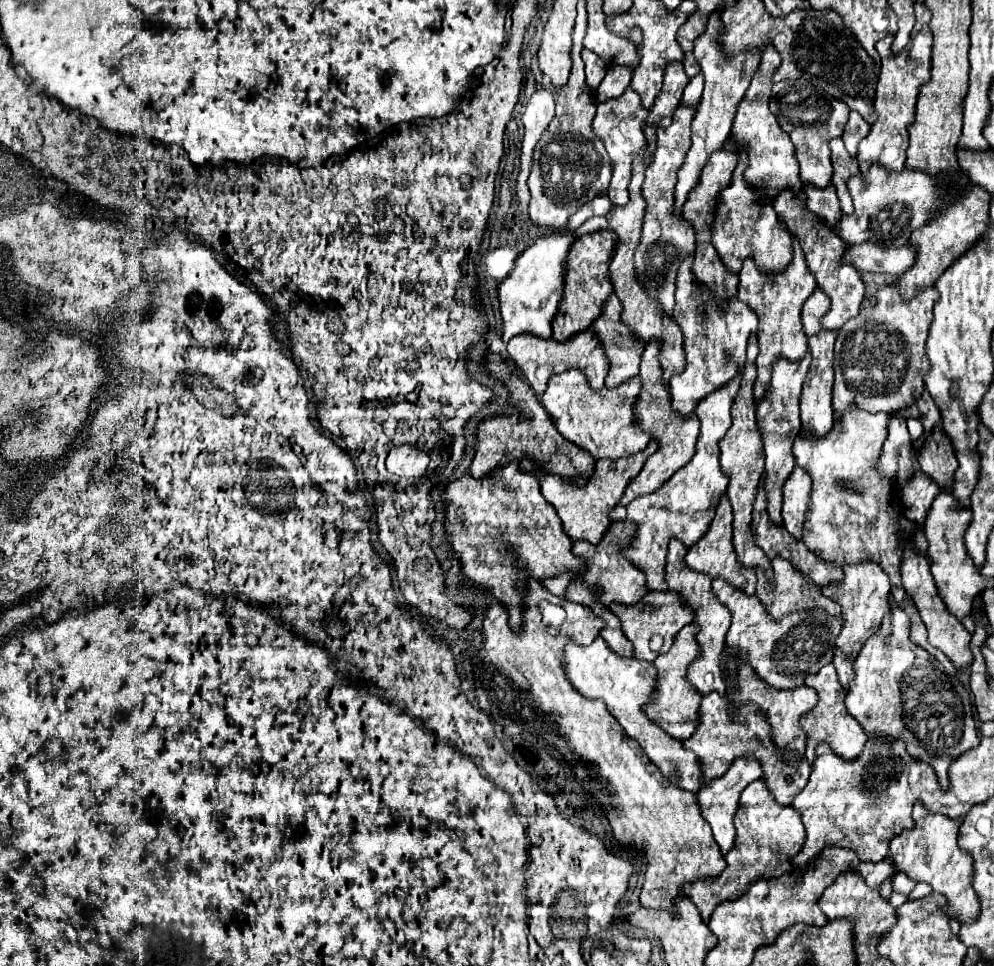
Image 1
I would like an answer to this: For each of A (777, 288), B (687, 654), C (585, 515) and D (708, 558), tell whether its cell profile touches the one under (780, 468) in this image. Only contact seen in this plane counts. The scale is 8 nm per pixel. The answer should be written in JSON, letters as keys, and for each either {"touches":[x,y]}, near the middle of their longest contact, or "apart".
{"A":{"touches":[771,369]},"B":"apart","C":"apart","D":"apart"}

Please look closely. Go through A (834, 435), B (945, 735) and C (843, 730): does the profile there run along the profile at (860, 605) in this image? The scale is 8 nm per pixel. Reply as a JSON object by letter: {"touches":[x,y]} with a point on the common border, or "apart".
{"A":{"touches":[880,566]},"B":{"touches":[866,641]},"C":{"touches":[838,677]}}

